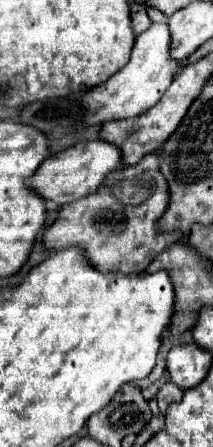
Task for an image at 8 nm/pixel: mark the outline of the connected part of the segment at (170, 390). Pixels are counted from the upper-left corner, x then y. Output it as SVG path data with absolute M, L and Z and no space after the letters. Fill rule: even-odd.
M168 381L168 383L164 383L162 387L160 387L160 391L158 391L158 395L156 395L156 399L158 399L158 407L160 407L160 411L164 413L166 411L166 407L170 405L170 403L174 403L174 401L180 401L182 399L182 389L180 387L176 387L172 381Z

